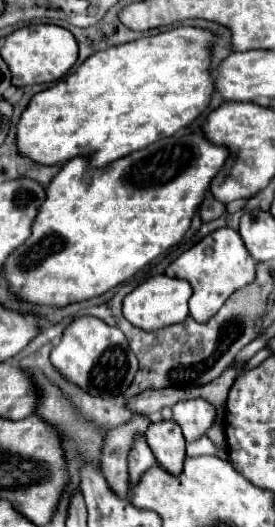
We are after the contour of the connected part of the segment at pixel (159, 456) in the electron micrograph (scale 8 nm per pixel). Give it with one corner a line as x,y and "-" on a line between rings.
173,420
151,422
145,432
145,438
155,454
155,460
167,472
179,474
185,460
185,438
179,424

